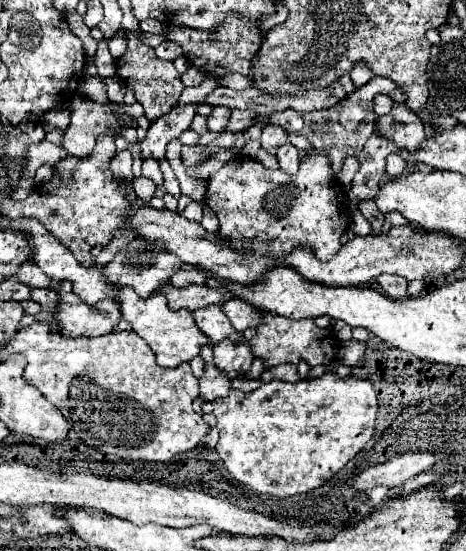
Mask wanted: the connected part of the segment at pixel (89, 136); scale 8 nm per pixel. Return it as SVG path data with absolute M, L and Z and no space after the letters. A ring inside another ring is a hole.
M76 95L74 109L70 109L70 127L64 133L64 149L74 157L86 157L94 149L98 135L120 137L124 129L138 129L138 119L124 111L124 103L114 103L114 101L96 103L92 99ZM120 117L122 117L122 123L120 123Z

